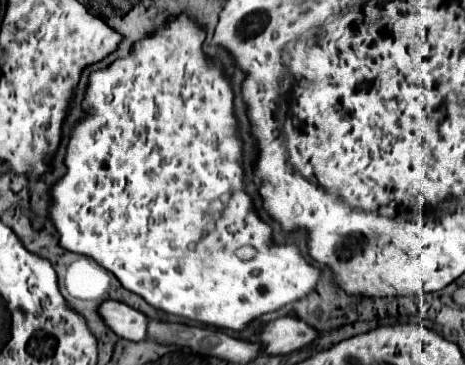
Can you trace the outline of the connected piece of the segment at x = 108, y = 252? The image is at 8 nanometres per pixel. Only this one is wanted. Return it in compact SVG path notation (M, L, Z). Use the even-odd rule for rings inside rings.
M181 16L179 20L171 18L159 36L145 38L145 40L137 42L131 56L119 58L109 68L91 74L89 88L87 88L87 94L83 100L83 108L87 112L87 118L83 122L79 122L71 132L71 140L67 146L67 164L69 164L67 168L69 170L51 190L53 200L55 200L51 206L51 216L53 216L53 222L59 230L59 234L61 234L61 246L65 250L93 258L99 266L113 272L117 276L117 280L123 284L123 288L139 294L151 306L155 306L163 312L187 318L187 320L201 322L201 324L243 330L243 326L249 324L251 320L255 320L257 316L279 310L281 306L307 296L311 290L315 290L321 274L317 268L313 268L307 262L307 272L299 272L299 276L293 276L293 254L295 254L295 250L299 252L299 248L271 244L271 228L267 224L263 224L253 214L251 198L243 192L243 143L237 133L231 81L219 64L209 60L201 52L203 40L205 40L203 30L197 28L191 20L187 20L185 16Z

